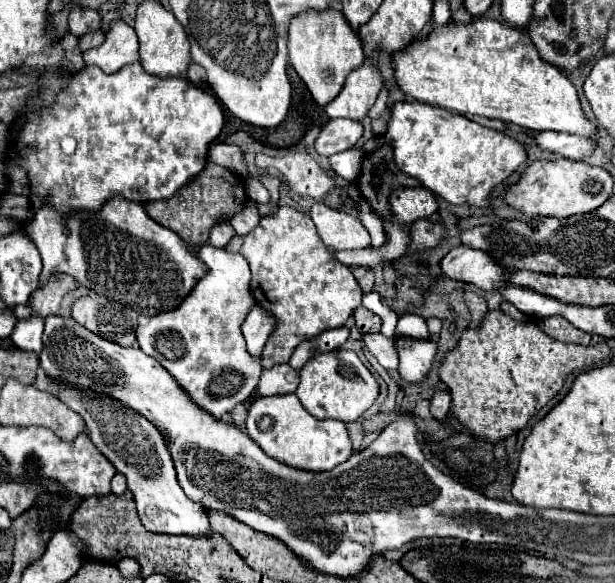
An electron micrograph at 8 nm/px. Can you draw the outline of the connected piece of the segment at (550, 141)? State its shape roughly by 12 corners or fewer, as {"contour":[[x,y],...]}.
{"contour":[[554,131],[532,133],[540,149],[578,161],[590,155],[596,143],[584,137]]}

